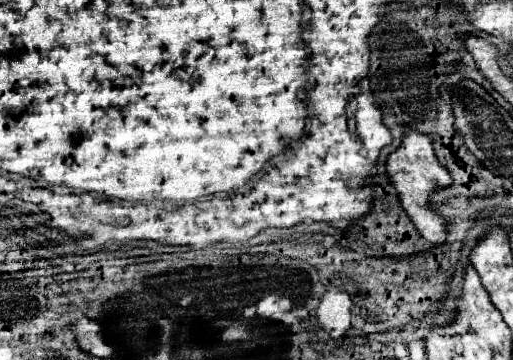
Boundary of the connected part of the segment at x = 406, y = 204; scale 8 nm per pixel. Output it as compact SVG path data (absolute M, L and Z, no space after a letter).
M411 125L405 127L405 135L403 135L401 145L387 157L387 177L393 185L393 189L397 191L401 207L405 209L407 217L417 227L417 231L429 243L445 243L445 219L431 211L429 193L437 187L451 185L451 177L449 177L447 169L437 161L433 147L431 147L431 139L425 133L417 131Z

